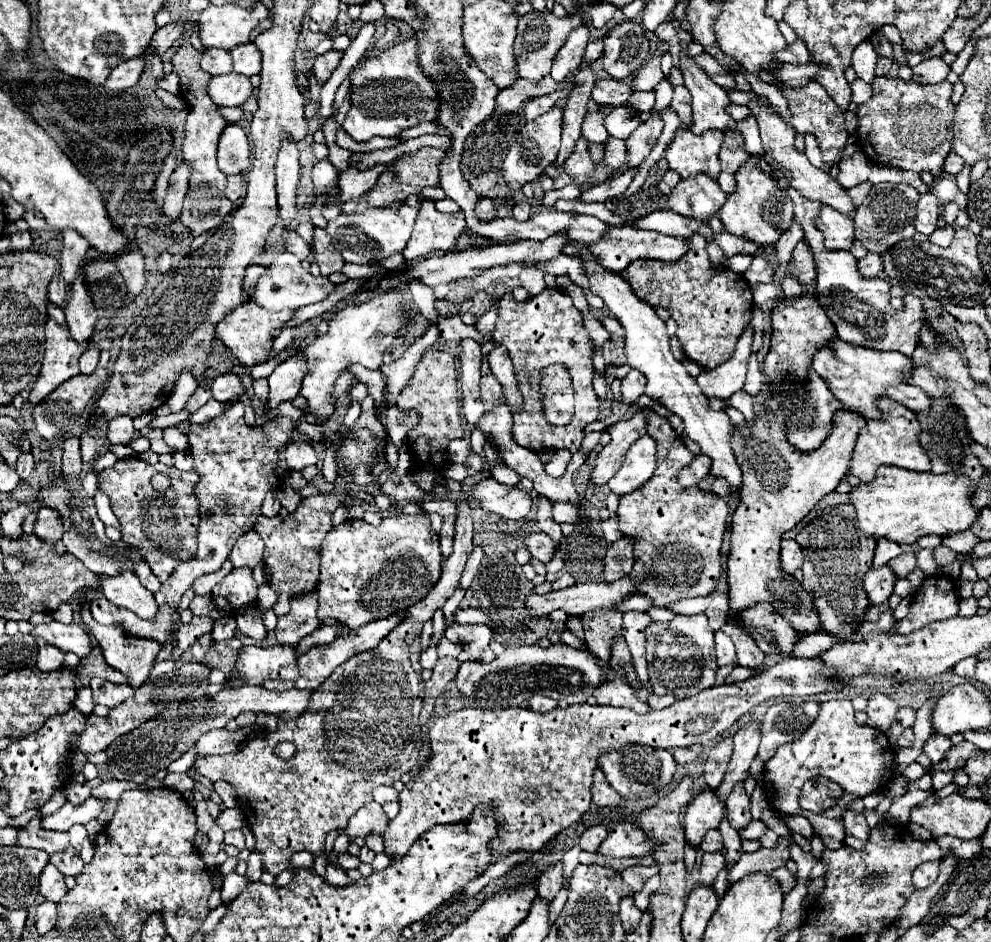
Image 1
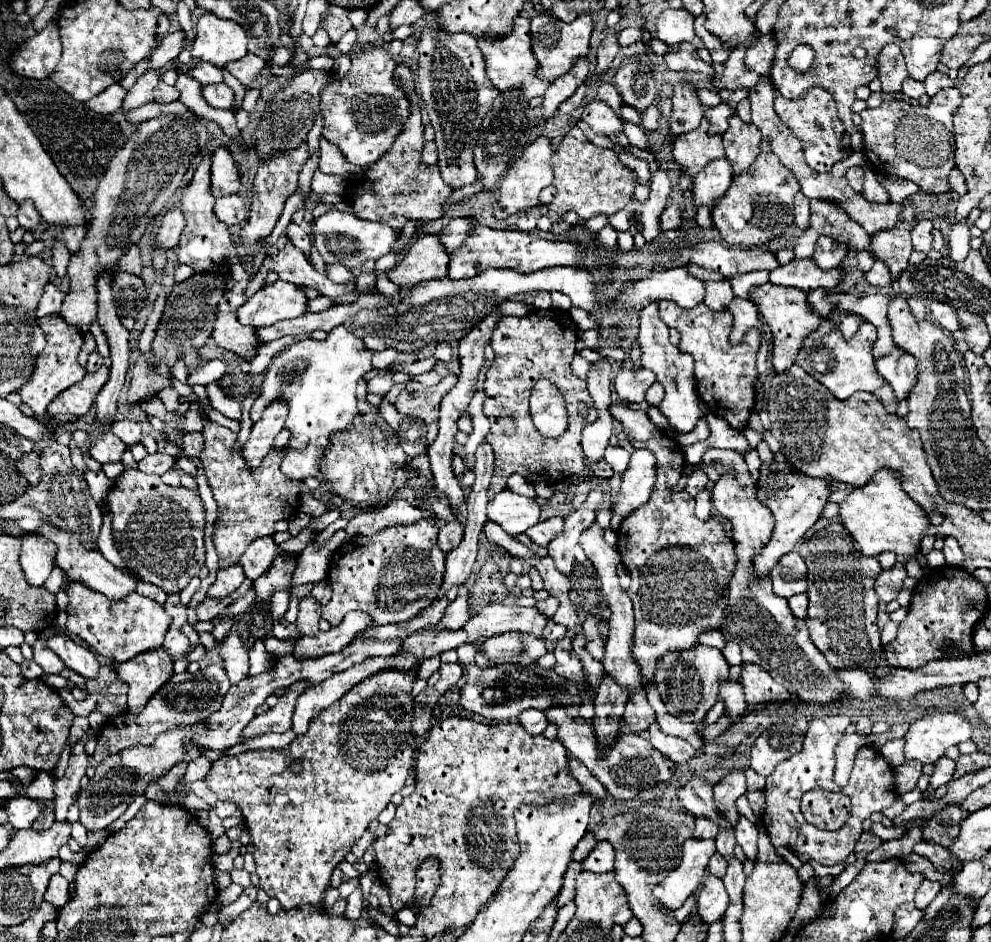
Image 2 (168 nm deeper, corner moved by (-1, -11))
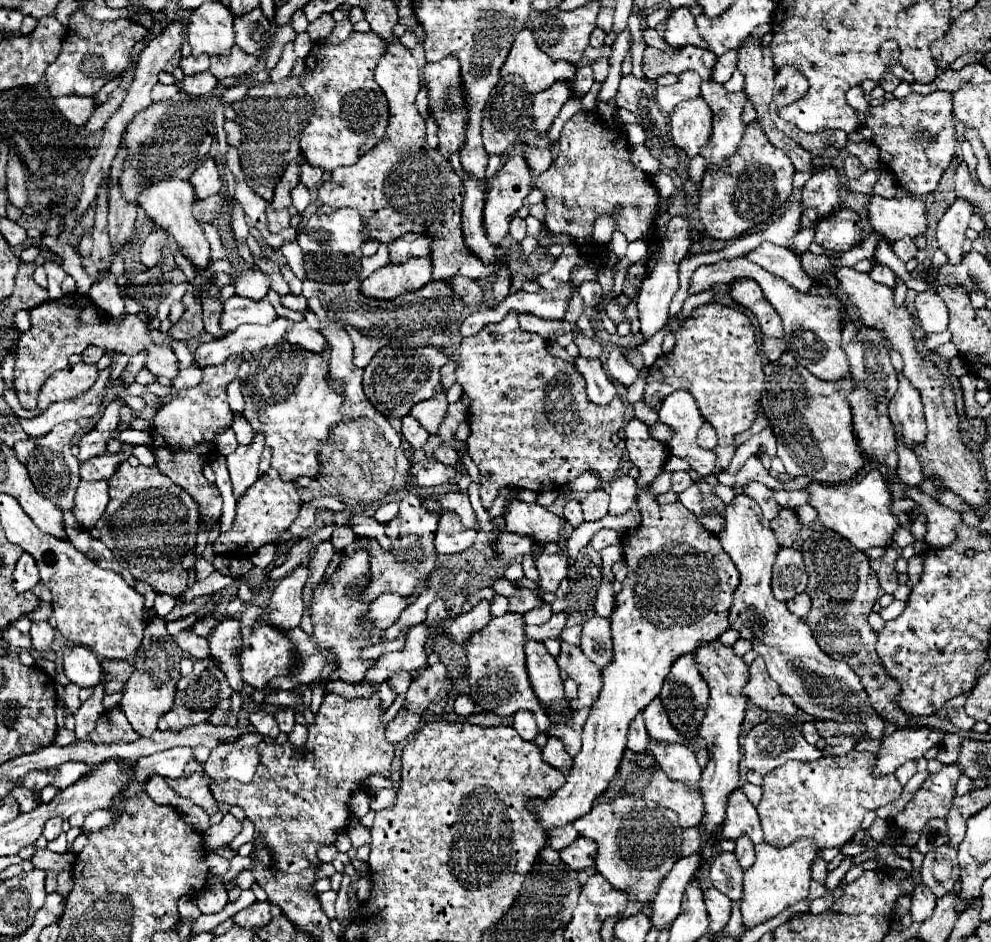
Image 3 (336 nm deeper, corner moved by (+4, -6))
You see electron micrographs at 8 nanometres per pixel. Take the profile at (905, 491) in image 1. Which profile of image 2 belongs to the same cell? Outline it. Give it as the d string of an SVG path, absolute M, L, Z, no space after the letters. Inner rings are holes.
M880 469L862 489L854 489L840 503L840 519L850 535L858 541L864 555L880 555L884 551L892 551L900 557L916 557L920 543L924 539L924 531L932 527L926 509L918 505L904 489L902 477L898 471Z

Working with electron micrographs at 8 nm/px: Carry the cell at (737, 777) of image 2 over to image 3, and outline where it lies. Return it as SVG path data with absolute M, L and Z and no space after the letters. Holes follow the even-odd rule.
M735 790L729 798L723 838L737 840L741 834L747 834L755 844L763 842L763 830L759 826L759 816L755 806L749 804L749 800L741 790Z

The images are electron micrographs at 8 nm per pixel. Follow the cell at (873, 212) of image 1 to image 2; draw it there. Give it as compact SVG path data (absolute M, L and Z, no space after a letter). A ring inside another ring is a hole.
M910 199L900 203L902 213L898 225L892 229L878 231L870 237L870 253L874 259L880 259L888 265L892 275L900 275L904 267L908 265L910 253L912 253L912 241L910 241L910 231L914 229L916 223L916 207Z

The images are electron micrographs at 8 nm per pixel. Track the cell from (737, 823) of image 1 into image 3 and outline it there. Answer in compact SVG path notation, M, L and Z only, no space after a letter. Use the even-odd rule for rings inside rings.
M741 836L737 842L737 848L735 848L735 856L737 856L737 862L743 870L747 870L749 866L753 866L755 862L755 850L753 850L753 842L749 842L749 838Z

